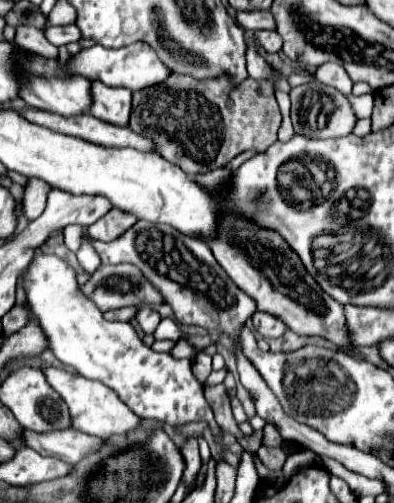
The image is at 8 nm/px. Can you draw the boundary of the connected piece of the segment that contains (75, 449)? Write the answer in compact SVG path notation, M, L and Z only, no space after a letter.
M23 430L23 444L31 450L37 450L41 456L61 458L63 462L75 464L83 456L97 452L103 444L101 438L93 438L89 434L81 434L79 430L51 430L49 434L37 434L31 430Z

